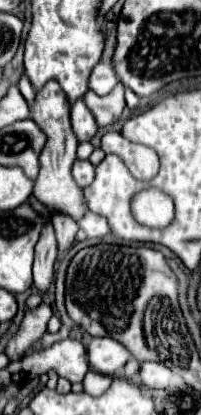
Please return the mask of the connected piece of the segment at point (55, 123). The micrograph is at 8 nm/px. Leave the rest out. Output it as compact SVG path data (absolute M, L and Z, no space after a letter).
M51 79L49 83L45 83L37 93L35 93L35 101L29 107L33 121L37 123L37 127L47 135L47 143L41 149L41 169L39 169L39 177L35 181L35 197L45 203L49 207L49 211L65 211L69 215L73 215L73 219L81 219L81 215L87 211L85 207L85 197L83 197L83 189L77 187L77 183L73 183L71 177L71 167L75 161L75 149L77 149L77 137L71 129L71 121L69 121L69 101L67 95L61 91L59 83L55 79Z

